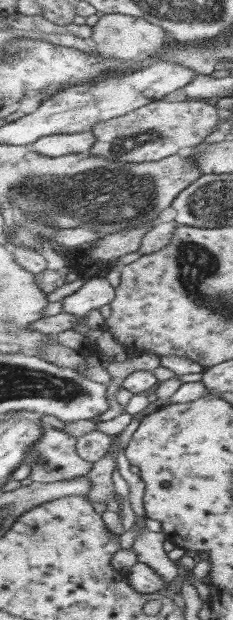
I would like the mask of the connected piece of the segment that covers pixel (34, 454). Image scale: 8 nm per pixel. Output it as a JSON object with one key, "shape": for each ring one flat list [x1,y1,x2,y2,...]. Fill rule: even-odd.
{"shape":[[48,425,27,458,25,464,32,468,31,480,40,483,56,483,82,478,82,476,90,475,95,465,79,454,79,437]]}

